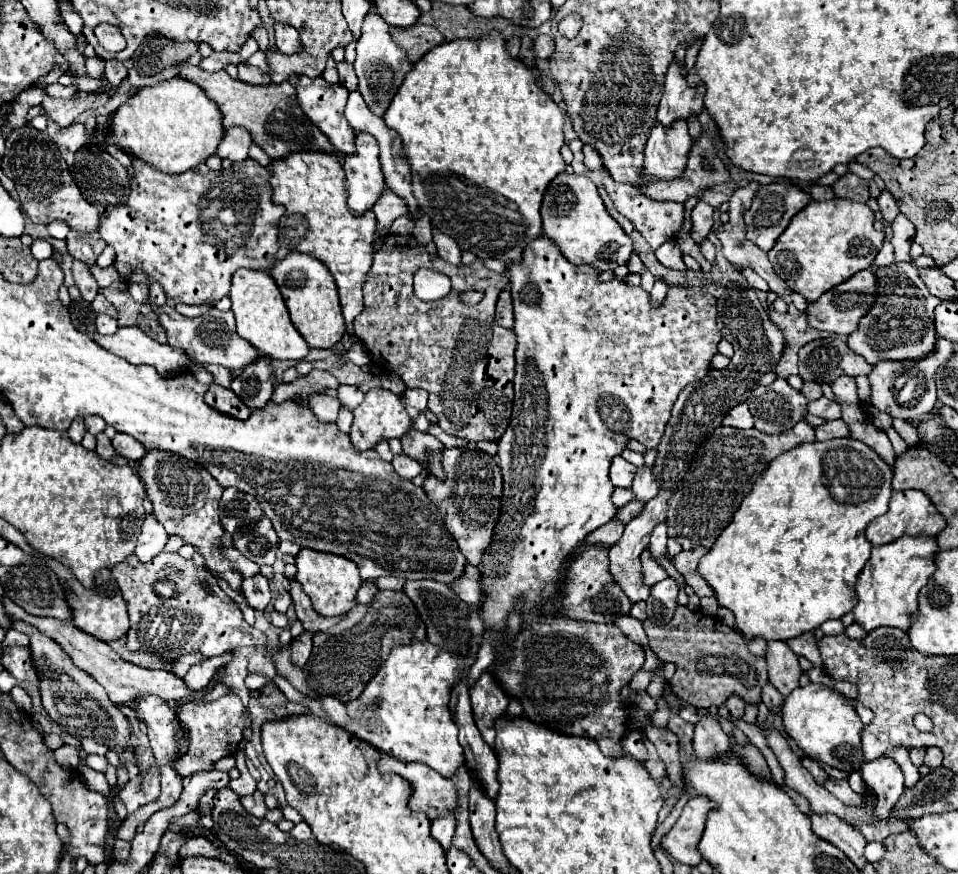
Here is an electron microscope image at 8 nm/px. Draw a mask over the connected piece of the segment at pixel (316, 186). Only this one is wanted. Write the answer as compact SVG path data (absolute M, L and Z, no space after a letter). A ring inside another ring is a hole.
M292 153L284 159L272 161L270 165L272 177L272 201L276 205L284 205L286 213L280 219L280 245L286 247L288 251L298 251L298 253L308 253L314 255L316 259L320 259L330 273L336 279L338 285L338 293L340 293L340 305L342 305L342 313L346 319L346 327L348 333L352 335L352 327L354 327L354 319L356 315L362 313L364 309L364 299L362 299L362 285L366 281L366 273L370 271L372 265L372 243L376 239L376 217L372 211L368 211L362 217L354 217L346 205L346 187L344 187L344 169L338 161L336 155L332 153Z

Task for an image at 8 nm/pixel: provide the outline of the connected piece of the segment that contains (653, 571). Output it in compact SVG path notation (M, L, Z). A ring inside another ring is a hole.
M648 549L642 553L642 575L644 575L646 585L654 585L668 577L666 569L662 569L662 565L658 565L658 561L654 561L654 557L650 557Z

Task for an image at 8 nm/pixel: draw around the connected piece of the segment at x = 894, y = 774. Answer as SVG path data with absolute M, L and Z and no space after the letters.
M878 757L862 765L862 777L878 795L878 807L892 807L904 791L904 775L894 759Z

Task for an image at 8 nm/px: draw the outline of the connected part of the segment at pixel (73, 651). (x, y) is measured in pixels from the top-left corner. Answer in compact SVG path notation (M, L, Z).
M2 597L2 605L4 605L6 615L10 617L10 621L20 619L24 623L30 623L30 625L38 627L40 633L44 633L46 637L56 641L78 669L86 671L90 677L94 677L106 689L108 699L112 703L128 703L128 701L132 701L134 697L140 697L140 695L158 695L164 701L178 701L178 699L184 699L184 697L186 699L196 697L196 693L190 691L184 685L184 681L178 679L176 675L160 671L160 669L144 669L144 667L138 667L134 663L128 663L108 643L102 643L96 637L90 637L88 633L76 629L72 623L56 621L54 617L34 617L30 613L26 613L24 609L20 609L18 605L14 605L8 597Z

